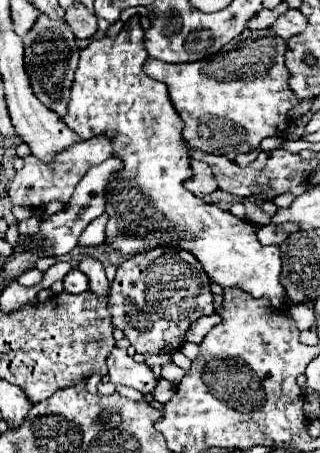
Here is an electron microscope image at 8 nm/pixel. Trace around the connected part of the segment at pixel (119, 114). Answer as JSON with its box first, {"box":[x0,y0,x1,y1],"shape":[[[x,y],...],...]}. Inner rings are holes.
{"box":[62,16,288,308],"shape":[[[132,16],[114,38],[110,38],[108,34],[102,38],[92,38],[90,44],[80,52],[80,62],[68,102],[68,114],[62,118],[64,124],[72,128],[82,140],[88,140],[96,134],[114,136],[114,156],[122,158],[124,168],[110,180],[106,190],[106,214],[110,218],[106,226],[106,240],[120,254],[146,252],[156,246],[184,248],[198,258],[206,274],[222,288],[240,286],[254,298],[268,298],[274,308],[288,304],[286,288],[280,282],[280,248],[262,246],[256,238],[254,226],[248,226],[248,222],[234,218],[226,210],[206,204],[182,186],[182,182],[192,176],[188,152],[184,150],[180,136],[182,122],[174,112],[164,82],[152,80],[144,74],[142,68],[146,60],[148,54],[144,48],[144,28],[140,26],[140,16]]]}

